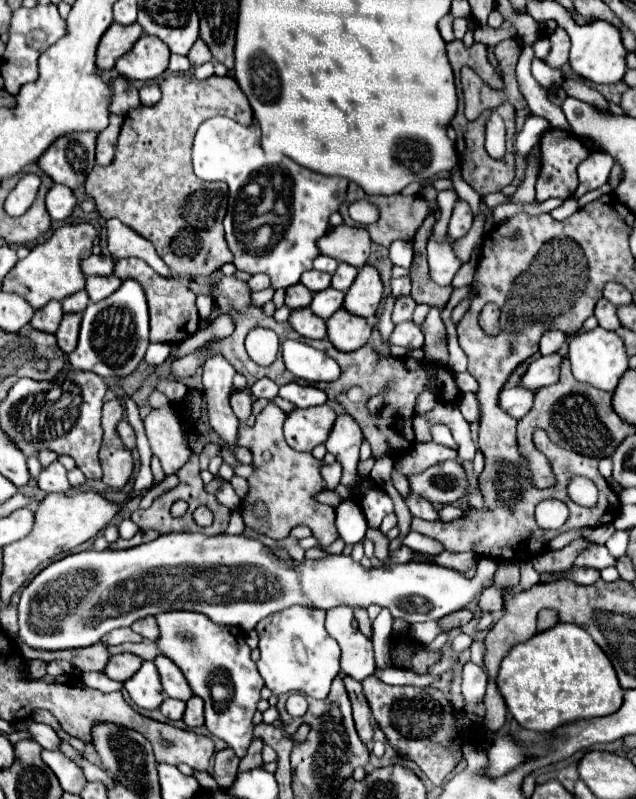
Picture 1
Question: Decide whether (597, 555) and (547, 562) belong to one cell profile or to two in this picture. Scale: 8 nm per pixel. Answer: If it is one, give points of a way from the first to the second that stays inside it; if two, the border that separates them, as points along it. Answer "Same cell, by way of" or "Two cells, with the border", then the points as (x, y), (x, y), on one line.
Two cells, with the border (575, 565), (576, 558), (580, 555), (580, 552), (591, 547), (591, 543)

